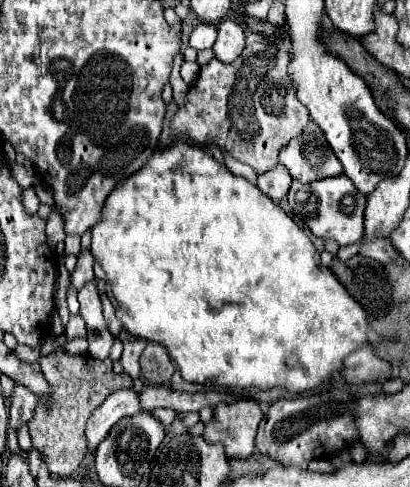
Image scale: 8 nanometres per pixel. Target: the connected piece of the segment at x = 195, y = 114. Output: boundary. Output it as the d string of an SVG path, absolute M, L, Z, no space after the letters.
M256 42L246 46L244 52L230 64L222 64L220 60L212 58L206 66L200 68L200 74L186 96L186 106L182 106L172 120L176 136L186 134L200 146L206 146L206 140L214 142L220 146L222 152L230 152L236 160L250 164L258 174L274 168L274 164L278 164L280 148L294 136L300 136L310 120L306 108L294 94L294 84L290 84L290 76L286 70L288 60L288 52L280 50L280 46L272 42Z

